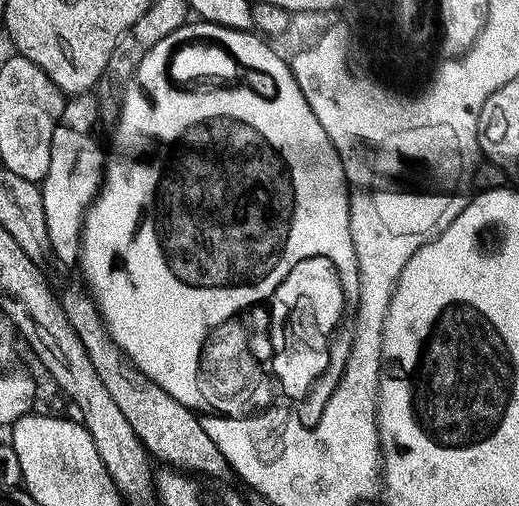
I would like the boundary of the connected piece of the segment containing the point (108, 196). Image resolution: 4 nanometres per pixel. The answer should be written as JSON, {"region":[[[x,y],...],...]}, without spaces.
{"region":[[[187,23],[179,27],[179,31],[167,35],[167,39],[159,39],[159,43],[143,55],[139,67],[133,72],[133,80],[124,86],[125,98],[121,101],[121,114],[117,117],[117,130],[113,133],[113,154],[110,157],[108,154],[104,162],[101,187],[85,215],[79,262],[79,269],[85,272],[84,284],[97,302],[111,339],[115,339],[117,346],[135,363],[135,367],[139,367],[139,371],[143,371],[143,375],[159,383],[171,399],[187,406],[192,406],[195,401],[195,363],[210,326],[239,313],[250,301],[263,300],[277,281],[285,277],[293,262],[301,260],[301,257],[313,253],[328,254],[346,278],[357,267],[349,226],[349,185],[345,182],[343,163],[331,139],[327,139],[327,131],[319,127],[319,119],[315,119],[311,103],[307,103],[303,91],[299,91],[290,62],[286,58],[284,61],[269,46],[272,44],[256,32],[208,23],[196,24]]]}

